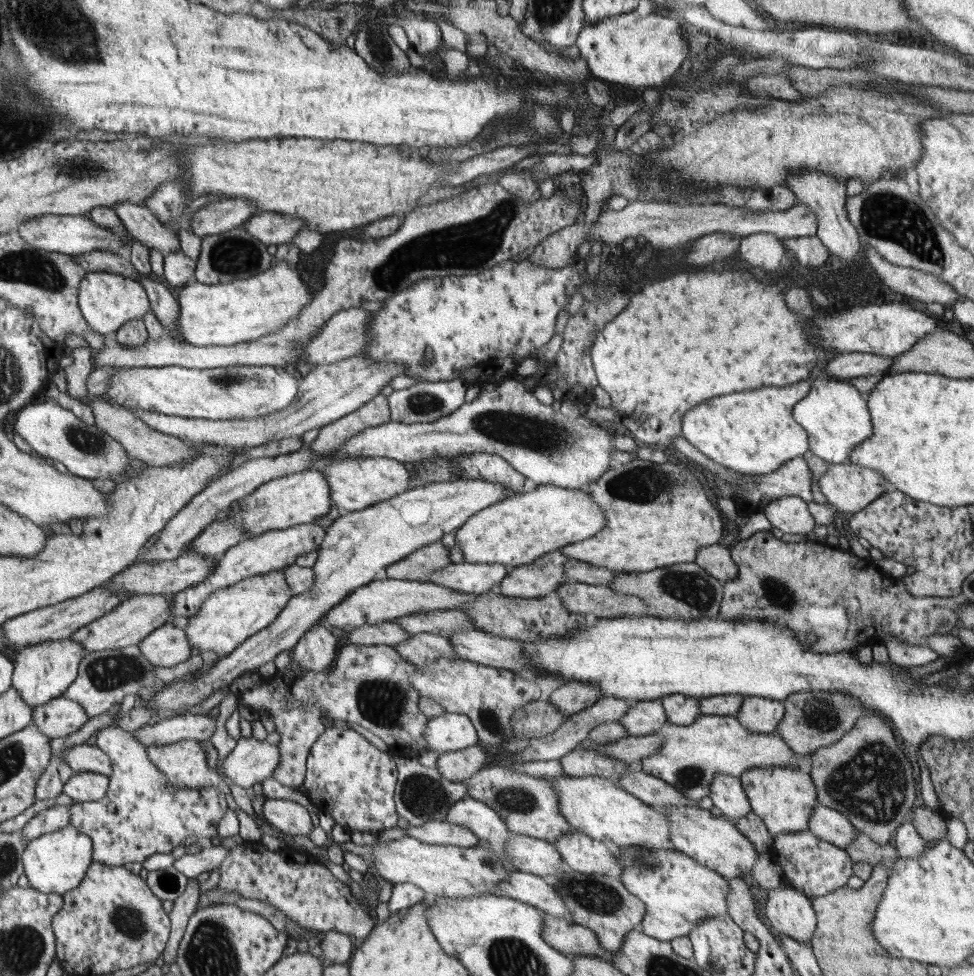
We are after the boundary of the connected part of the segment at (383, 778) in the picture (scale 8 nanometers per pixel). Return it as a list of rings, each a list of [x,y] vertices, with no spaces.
[[[329,728],[315,740],[315,746],[311,746],[307,758],[307,774],[299,790],[303,790],[303,794],[313,802],[313,806],[317,806],[317,810],[329,814],[335,820],[335,824],[343,826],[345,832],[365,832],[377,836],[379,832],[397,824],[397,814],[393,808],[395,780],[399,780],[395,764],[385,752],[379,752],[351,728]]]

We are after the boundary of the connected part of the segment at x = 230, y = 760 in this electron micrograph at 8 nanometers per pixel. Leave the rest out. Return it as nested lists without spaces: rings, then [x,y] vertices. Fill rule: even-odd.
[[[239,738],[239,740],[235,742],[235,746],[237,746],[237,748],[235,748],[233,752],[229,752],[229,756],[223,760],[223,764],[217,762],[217,768],[215,768],[215,770],[219,770],[219,766],[221,766],[221,768],[223,768],[223,774],[225,774],[229,780],[233,780],[237,786],[241,786],[241,788],[245,788],[245,790],[251,790],[253,784],[271,778],[271,776],[275,774],[275,770],[279,768],[281,750],[279,750],[277,746],[273,746],[273,744],[265,742],[265,740],[259,742],[259,740],[253,740],[253,738]]]

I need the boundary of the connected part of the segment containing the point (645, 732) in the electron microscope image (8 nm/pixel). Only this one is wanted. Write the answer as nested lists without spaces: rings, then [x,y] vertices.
[[[639,700],[633,702],[629,712],[617,720],[629,736],[649,736],[655,734],[661,726],[665,726],[669,720],[665,716],[663,704],[659,700]]]

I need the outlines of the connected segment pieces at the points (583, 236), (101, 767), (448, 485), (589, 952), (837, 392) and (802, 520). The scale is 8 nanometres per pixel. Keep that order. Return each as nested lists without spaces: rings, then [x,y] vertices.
[[[631,200],[623,210],[603,210],[599,214],[599,220],[595,224],[583,224],[575,222],[571,226],[561,228],[559,232],[547,236],[543,242],[539,242],[531,254],[527,256],[527,262],[533,262],[535,266],[545,266],[549,270],[565,268],[577,258],[577,248],[583,242],[595,242],[601,240],[603,244],[623,244],[627,238],[645,240],[653,248],[659,250],[673,250],[681,244],[695,242],[701,236],[709,234],[733,234],[733,236],[749,236],[749,234],[773,234],[779,240],[785,238],[805,238],[815,236],[817,232],[817,216],[809,210],[809,206],[793,206],[789,210],[773,210],[773,212],[751,212],[743,210],[741,206],[727,208],[725,204],[705,204],[705,206],[679,206],[679,204],[659,204],[659,202],[639,202]]]
[[[87,744],[71,746],[63,752],[63,760],[73,774],[81,774],[81,772],[93,772],[105,776],[113,774],[111,760],[99,746],[87,746]]]
[[[477,478],[457,482],[431,482],[425,486],[413,486],[411,490],[387,502],[369,506],[367,510],[339,516],[329,526],[323,544],[317,548],[317,560],[313,564],[315,582],[311,590],[291,598],[291,602],[287,602],[287,608],[277,616],[275,622],[271,622],[271,626],[247,638],[231,654],[217,658],[217,662],[207,672],[195,672],[195,676],[163,684],[159,692],[145,704],[137,700],[137,706],[155,712],[157,708],[185,710],[187,706],[201,704],[203,700],[207,700],[209,694],[221,688],[229,688],[229,684],[245,672],[257,672],[257,668],[265,662],[273,662],[279,652],[291,652],[297,646],[299,638],[303,638],[303,634],[311,626],[315,626],[327,612],[335,610],[335,606],[339,606],[339,602],[343,602],[349,594],[355,594],[359,586],[367,586],[369,582],[373,582],[375,576],[383,574],[387,566],[407,558],[423,546],[439,542],[445,534],[457,532],[469,518],[475,518],[479,510],[489,508],[505,498],[511,498],[505,488]]]
[[[543,914],[543,922],[545,922],[545,928],[541,932],[543,942],[553,950],[557,950],[559,954],[563,954],[565,958],[575,958],[575,956],[603,958],[605,952],[599,946],[593,930],[549,914]]]
[[[835,378],[813,380],[809,394],[793,406],[793,418],[807,432],[811,454],[825,460],[827,464],[847,464],[851,450],[873,434],[865,396],[849,382]]]
[[[795,496],[777,498],[769,502],[763,512],[771,528],[777,528],[783,534],[811,534],[815,528],[811,512],[807,512],[807,504]]]

